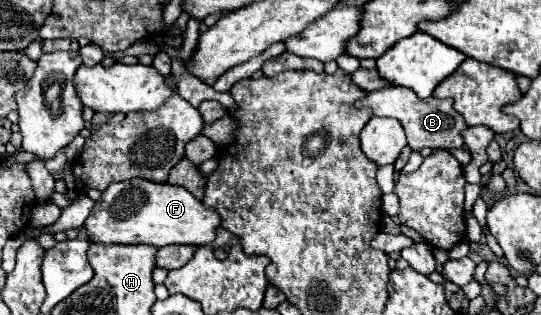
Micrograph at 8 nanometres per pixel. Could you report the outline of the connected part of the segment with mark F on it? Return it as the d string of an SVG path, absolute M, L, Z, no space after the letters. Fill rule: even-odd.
M128 179L112 183L104 193L100 203L92 209L84 227L92 241L112 245L112 243L146 243L146 245L208 245L216 239L216 229L222 219L212 209L206 207L188 189L170 183L154 183L148 179Z

